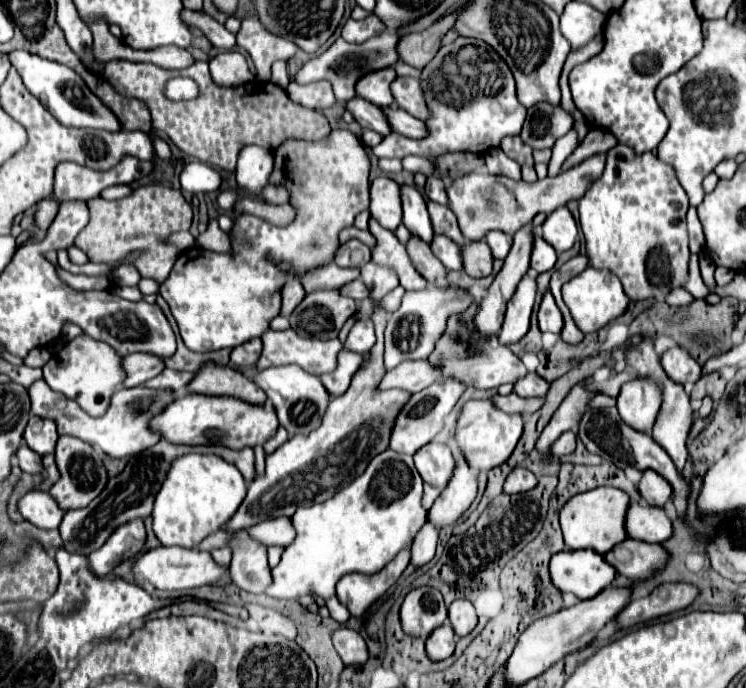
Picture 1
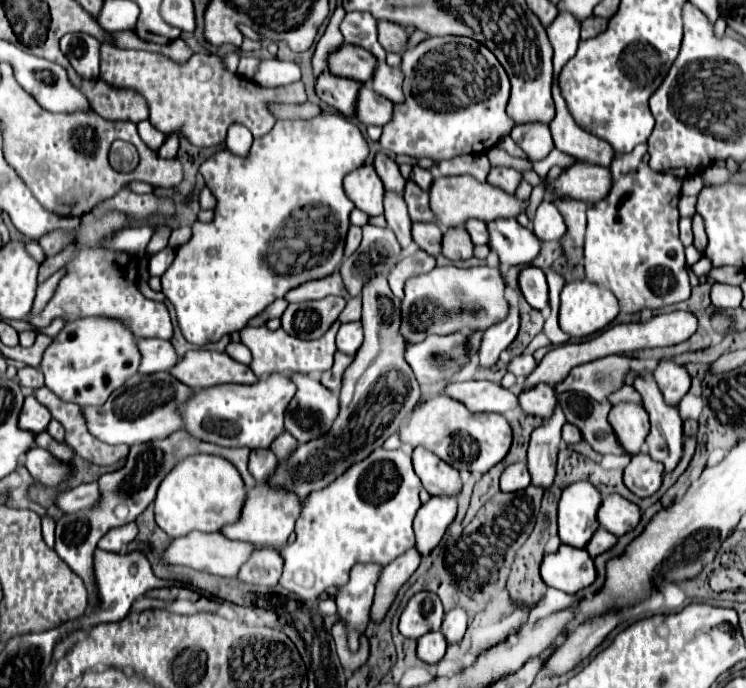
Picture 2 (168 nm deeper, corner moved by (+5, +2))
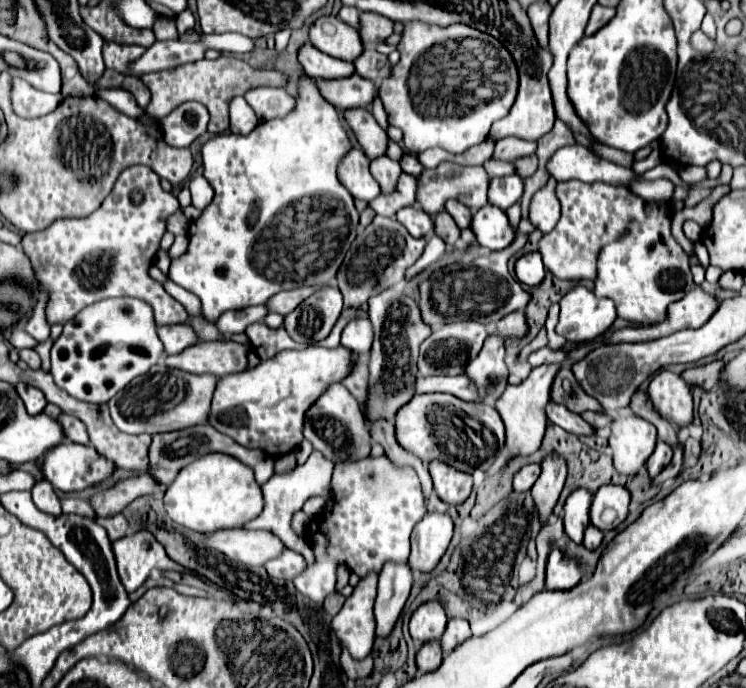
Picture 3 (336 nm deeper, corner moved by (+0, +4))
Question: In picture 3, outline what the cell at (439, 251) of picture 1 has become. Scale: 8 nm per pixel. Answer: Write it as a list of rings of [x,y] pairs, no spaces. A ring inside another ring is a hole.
[[[409,206],[409,208],[401,208],[401,212],[397,212],[397,220],[409,230],[411,236],[415,238],[427,238],[435,232],[433,226],[433,218],[419,206]]]

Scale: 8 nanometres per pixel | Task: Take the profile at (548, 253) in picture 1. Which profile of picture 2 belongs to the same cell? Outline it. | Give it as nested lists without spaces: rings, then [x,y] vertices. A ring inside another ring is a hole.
[[[504,218],[496,222],[486,222],[488,226],[488,248],[498,254],[500,268],[514,264],[528,264],[540,252],[540,240],[520,226],[516,218]]]

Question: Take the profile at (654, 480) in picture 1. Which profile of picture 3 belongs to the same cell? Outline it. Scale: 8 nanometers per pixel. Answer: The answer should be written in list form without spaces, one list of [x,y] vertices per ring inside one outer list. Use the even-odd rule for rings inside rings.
[[[659,440],[657,446],[655,446],[655,452],[651,454],[651,458],[645,464],[645,472],[649,474],[649,478],[655,478],[671,462],[671,454],[673,452],[671,452],[669,444],[665,444],[663,440]]]

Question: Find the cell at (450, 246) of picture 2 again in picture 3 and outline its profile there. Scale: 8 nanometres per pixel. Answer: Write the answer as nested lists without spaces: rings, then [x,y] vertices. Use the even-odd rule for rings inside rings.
[[[443,212],[441,216],[435,216],[435,234],[443,238],[443,242],[449,246],[455,246],[455,242],[461,238],[459,226],[447,212]]]

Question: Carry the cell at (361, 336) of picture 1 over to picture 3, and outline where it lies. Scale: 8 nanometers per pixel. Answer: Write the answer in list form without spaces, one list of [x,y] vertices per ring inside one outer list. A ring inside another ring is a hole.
[[[367,318],[351,320],[341,334],[341,346],[357,356],[367,356],[371,342],[373,342],[373,328]]]

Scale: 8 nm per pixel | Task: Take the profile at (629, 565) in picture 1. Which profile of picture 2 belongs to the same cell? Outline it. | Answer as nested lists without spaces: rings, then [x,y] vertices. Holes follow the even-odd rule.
[[[600,528],[600,530],[596,530],[596,534],[592,534],[592,538],[590,538],[586,550],[588,550],[588,554],[590,554],[592,558],[596,558],[598,554],[606,552],[606,550],[612,548],[614,544],[616,544],[616,536],[610,534],[608,530]]]

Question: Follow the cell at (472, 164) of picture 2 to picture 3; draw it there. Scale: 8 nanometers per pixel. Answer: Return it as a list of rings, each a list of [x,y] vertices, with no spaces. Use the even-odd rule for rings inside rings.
[[[487,160],[487,162],[483,162],[483,168],[487,170],[489,178],[511,174],[513,172],[513,166],[509,162],[501,162],[501,160]]]

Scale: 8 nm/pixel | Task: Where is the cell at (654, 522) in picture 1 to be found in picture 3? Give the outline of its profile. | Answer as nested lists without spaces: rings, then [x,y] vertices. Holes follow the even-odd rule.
[[[607,484],[599,488],[591,504],[591,524],[603,532],[617,528],[629,514],[629,500],[631,494],[625,486]]]

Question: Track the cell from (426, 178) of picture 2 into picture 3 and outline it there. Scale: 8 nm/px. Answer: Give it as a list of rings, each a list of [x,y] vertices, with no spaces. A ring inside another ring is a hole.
[[[405,154],[405,158],[401,160],[401,168],[403,168],[403,172],[407,172],[407,174],[411,174],[411,176],[419,176],[419,174],[423,172],[421,162],[419,162],[417,156],[413,156],[413,154]]]

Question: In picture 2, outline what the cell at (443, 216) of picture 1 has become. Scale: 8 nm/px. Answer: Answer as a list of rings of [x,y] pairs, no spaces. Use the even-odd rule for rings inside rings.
[[[412,180],[404,186],[404,200],[408,204],[408,214],[414,222],[436,222],[430,206],[428,206],[428,192],[420,190]]]

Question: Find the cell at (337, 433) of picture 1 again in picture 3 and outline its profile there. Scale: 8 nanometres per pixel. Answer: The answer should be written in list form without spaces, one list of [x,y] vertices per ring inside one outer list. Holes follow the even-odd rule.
[[[399,288],[383,290],[381,294],[371,296],[367,304],[367,314],[373,324],[375,340],[369,354],[369,390],[363,406],[363,416],[369,422],[391,420],[399,412],[399,408],[405,406],[417,394],[417,352],[421,342],[431,334],[431,328],[423,324],[417,302],[405,296]]]

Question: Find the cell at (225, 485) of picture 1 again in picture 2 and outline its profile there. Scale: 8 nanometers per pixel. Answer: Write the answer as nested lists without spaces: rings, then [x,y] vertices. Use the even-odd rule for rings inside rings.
[[[210,454],[188,456],[162,480],[158,488],[158,496],[154,502],[156,524],[172,538],[186,536],[192,530],[216,532],[240,520],[244,498],[244,480],[240,478],[232,462]]]

